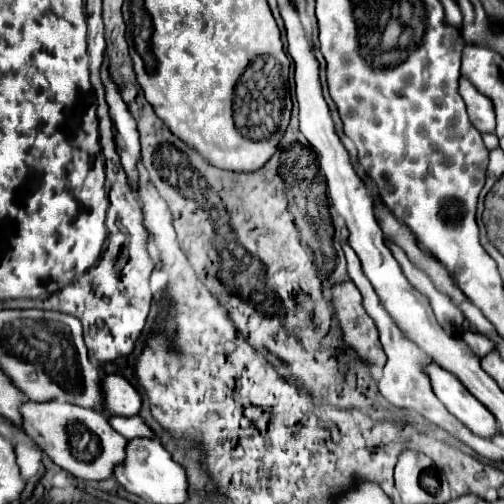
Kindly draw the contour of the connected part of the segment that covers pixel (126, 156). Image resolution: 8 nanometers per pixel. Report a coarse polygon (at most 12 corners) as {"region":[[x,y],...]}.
{"region":[[108,80],[102,82],[114,124],[114,140],[122,166],[136,188],[140,158],[138,130],[116,86]]}

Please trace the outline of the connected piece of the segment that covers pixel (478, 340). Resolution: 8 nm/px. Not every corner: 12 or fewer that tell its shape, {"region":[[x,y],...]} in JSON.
{"region":[[470,328],[462,338],[482,358],[494,350],[494,344]]}

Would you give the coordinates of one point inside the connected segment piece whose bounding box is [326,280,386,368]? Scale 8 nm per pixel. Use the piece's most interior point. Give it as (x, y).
(360, 335)

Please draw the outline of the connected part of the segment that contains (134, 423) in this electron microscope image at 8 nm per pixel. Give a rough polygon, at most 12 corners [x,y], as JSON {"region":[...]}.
{"region":[[114,416],[110,424],[118,434],[132,438],[154,438],[140,416]]}

